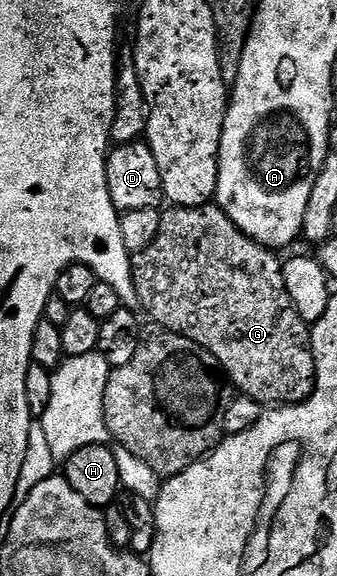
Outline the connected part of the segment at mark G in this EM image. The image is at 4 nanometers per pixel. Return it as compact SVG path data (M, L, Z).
M214 202L206 203L203 207L172 206L167 210L171 211L162 212L161 229L157 229L157 237L153 237L153 243L131 256L131 276L137 289L139 307L147 310L148 317L152 319L150 322L173 333L181 333L189 337L189 341L201 345L201 349L213 353L213 357L227 372L228 380L238 394L253 397L253 401L264 405L290 405L308 399L315 387L315 354L311 348L311 327L301 317L301 313L297 313L289 297L289 289L285 289L283 263L275 256L278 254L272 248L263 247L245 233L241 233L241 229L237 229L237 225L233 225L233 221L229 221L229 217Z

